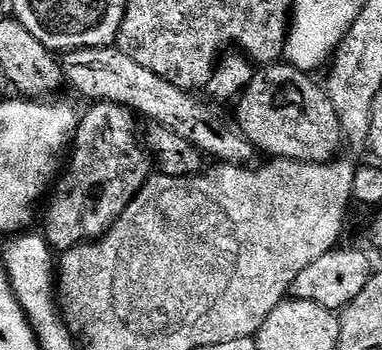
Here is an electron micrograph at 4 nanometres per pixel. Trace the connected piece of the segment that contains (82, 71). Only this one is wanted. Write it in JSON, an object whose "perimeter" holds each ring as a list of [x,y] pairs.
{"perimeter":[[[110,45],[77,49],[70,57],[68,80],[72,80],[85,96],[92,97],[92,102],[113,101],[136,114],[153,117],[162,126],[176,129],[208,158],[219,157],[215,159],[223,163],[251,163],[256,160],[257,150],[243,134],[238,121],[228,114],[227,118],[225,114],[218,113],[214,104],[198,101],[194,92],[177,87],[161,75],[149,71],[149,67],[143,67],[137,59],[125,55],[123,49]]]}

